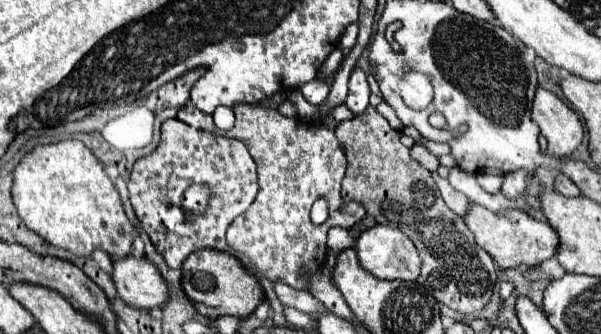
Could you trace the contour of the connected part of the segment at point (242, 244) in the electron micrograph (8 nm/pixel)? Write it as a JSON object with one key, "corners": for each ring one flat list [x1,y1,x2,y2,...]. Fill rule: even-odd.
{"corners":[[188,103,188,107,180,107,176,115,192,127,240,139,258,167,258,195,254,203,228,227,228,251,238,259,248,259,270,281,290,283,290,287,308,291,308,281,302,277,302,271,306,269,308,273,316,273,324,267,328,229,334,225,350,229,366,215,364,205,356,201,344,203,340,197,346,155,340,149,334,131,312,123,308,125,298,117,284,117,276,107,240,103,232,107,232,111,236,123,230,131,218,129,212,115,198,111,192,103],[318,197,324,197,330,209,326,223,320,227,310,221,310,207],[340,207,344,207,344,211,340,211]]}

